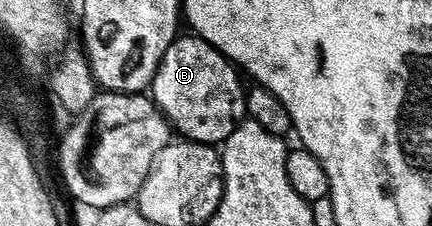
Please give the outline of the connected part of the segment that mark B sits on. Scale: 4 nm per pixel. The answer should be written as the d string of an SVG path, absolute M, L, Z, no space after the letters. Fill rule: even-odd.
M186 32L164 52L148 94L183 139L221 144L246 118L246 90L238 77L239 71L229 58L204 39Z

